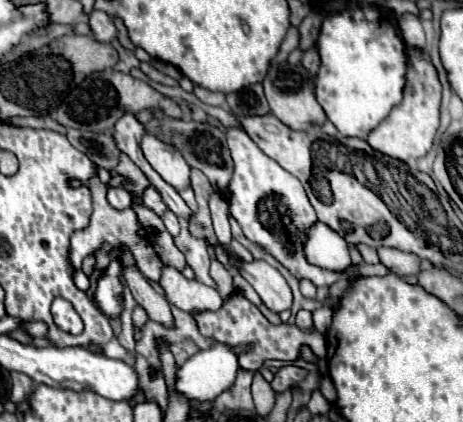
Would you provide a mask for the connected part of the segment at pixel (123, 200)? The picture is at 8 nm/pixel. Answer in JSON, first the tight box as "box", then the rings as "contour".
{"box":[106,185,132,209],"contour":[[[108,185],[106,199],[114,199],[116,209],[126,209],[126,207],[130,207],[130,201],[132,201],[132,197],[130,197],[130,193],[126,189],[114,189],[110,185]]]}

